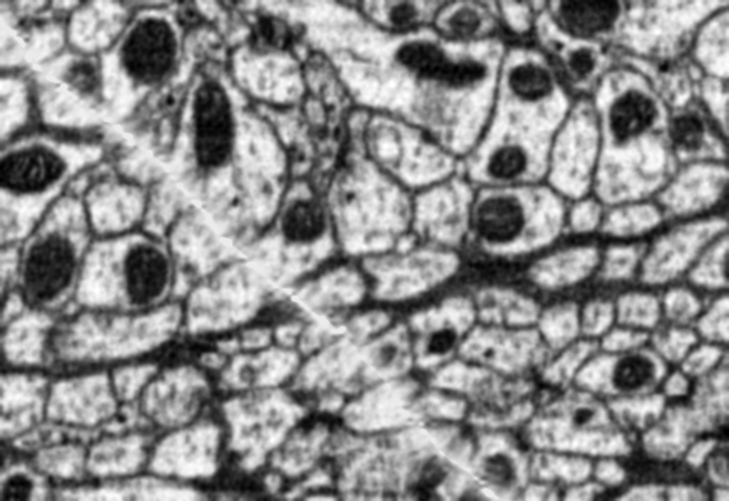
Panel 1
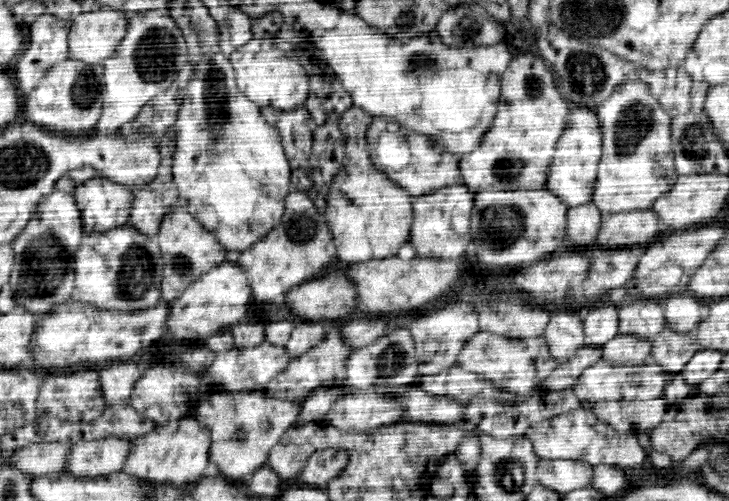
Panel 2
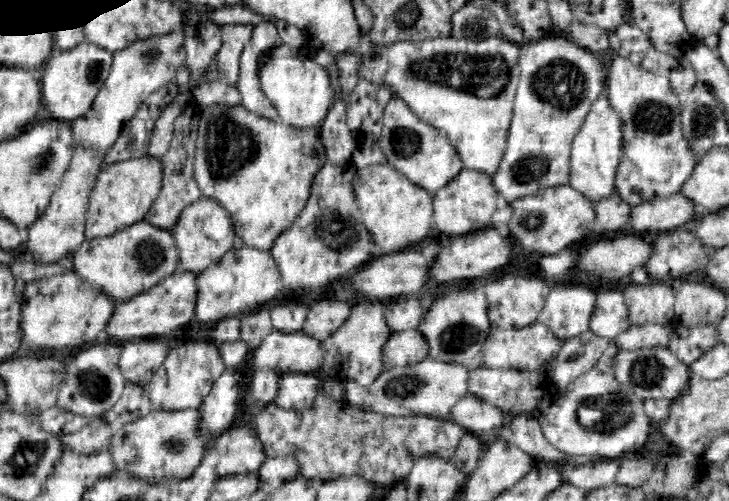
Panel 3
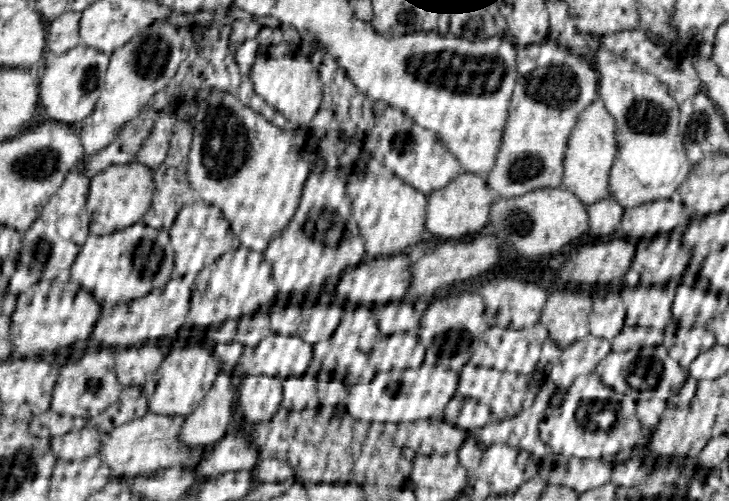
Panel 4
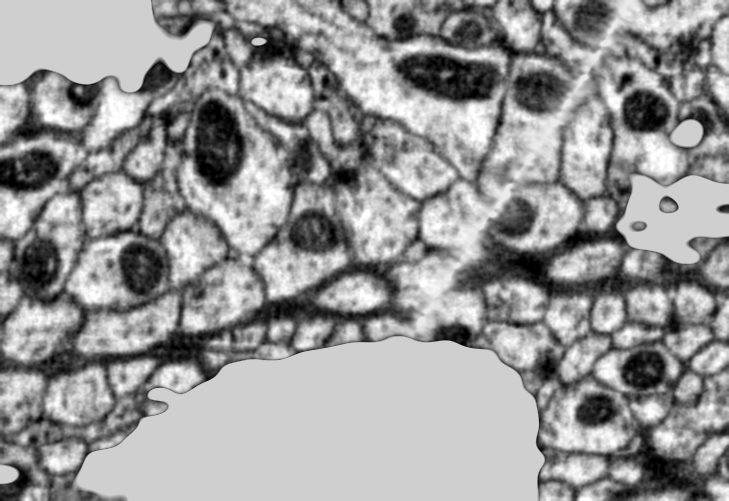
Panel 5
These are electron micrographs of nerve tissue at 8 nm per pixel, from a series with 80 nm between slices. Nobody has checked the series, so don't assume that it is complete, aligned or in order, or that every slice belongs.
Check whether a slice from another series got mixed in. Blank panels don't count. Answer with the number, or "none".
none

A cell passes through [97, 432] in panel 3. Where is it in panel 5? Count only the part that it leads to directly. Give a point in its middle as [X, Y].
[61, 458]

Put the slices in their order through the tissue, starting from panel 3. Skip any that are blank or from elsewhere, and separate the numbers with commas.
3, 4, 5, 1, 2

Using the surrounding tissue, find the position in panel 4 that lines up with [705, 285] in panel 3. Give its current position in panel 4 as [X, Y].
[705, 285]

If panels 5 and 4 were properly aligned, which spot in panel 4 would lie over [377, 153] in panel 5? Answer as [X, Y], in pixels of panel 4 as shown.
[380, 147]

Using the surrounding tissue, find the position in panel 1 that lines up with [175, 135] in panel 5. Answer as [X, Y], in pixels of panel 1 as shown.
[173, 124]

